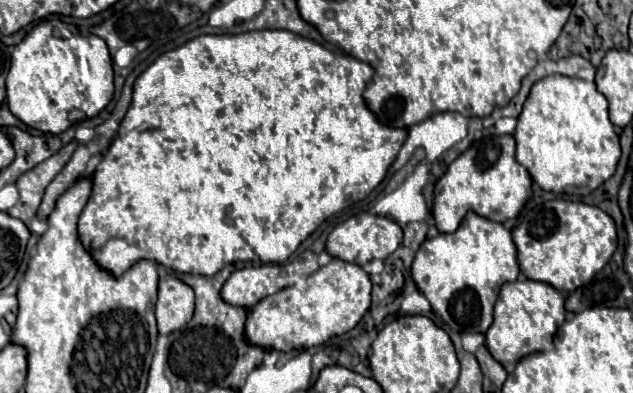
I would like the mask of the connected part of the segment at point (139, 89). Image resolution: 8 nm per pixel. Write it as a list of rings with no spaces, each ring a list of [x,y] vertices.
[[[254,30],[234,35],[206,34],[186,42],[180,48],[164,52],[138,76],[138,82],[134,82],[132,104],[108,152],[94,170],[92,194],[78,220],[78,238],[82,246],[88,248],[90,256],[102,270],[112,272],[116,278],[140,260],[154,260],[174,272],[200,276],[214,276],[232,262],[286,262],[300,242],[306,240],[326,218],[344,210],[350,202],[366,198],[384,180],[390,164],[406,140],[406,130],[380,124],[364,104],[362,92],[372,76],[374,70],[370,64],[346,54],[334,54],[328,48],[286,30]]]

